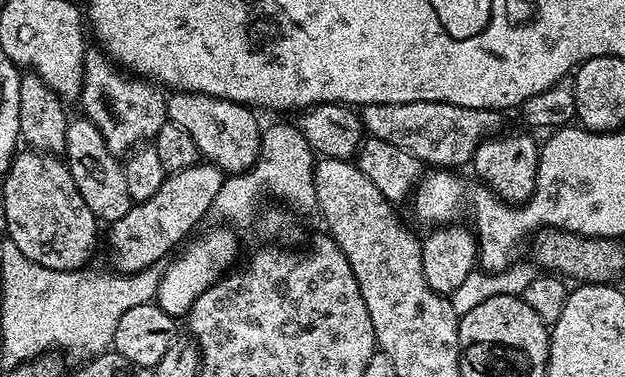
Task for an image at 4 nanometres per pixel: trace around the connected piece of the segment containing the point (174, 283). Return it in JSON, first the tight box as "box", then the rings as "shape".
{"box":[154,227,238,317],"shape":[[[230,227],[221,228],[208,232],[196,241],[191,240],[161,272],[154,301],[166,314],[173,317],[185,316],[197,297],[212,287],[234,265],[232,263],[238,253],[238,239],[233,232],[235,230]]]}

